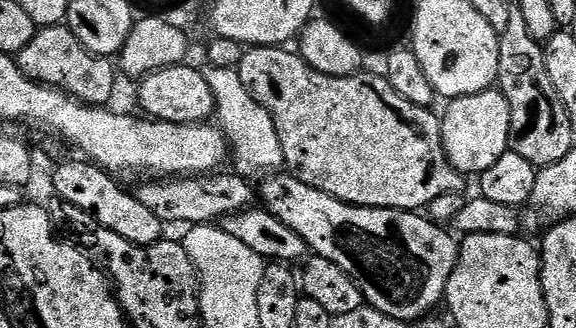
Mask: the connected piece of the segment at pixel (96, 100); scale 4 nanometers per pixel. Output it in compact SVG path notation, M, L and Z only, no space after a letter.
M67 25L37 28L32 41L28 41L24 49L20 49L16 62L18 68L33 83L55 87L56 90L71 95L73 99L79 99L90 107L105 108L109 104L106 102L114 95L114 86L117 85L118 79L120 80L115 60L90 53Z

